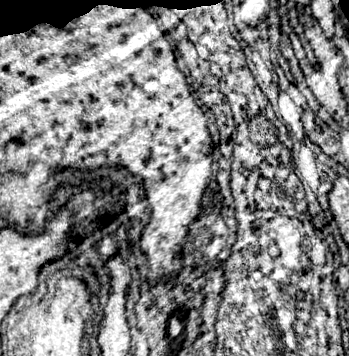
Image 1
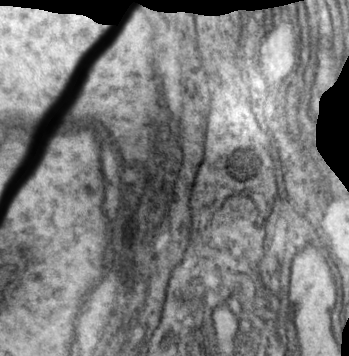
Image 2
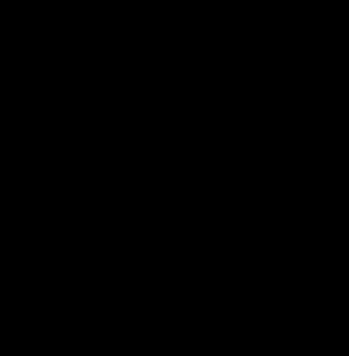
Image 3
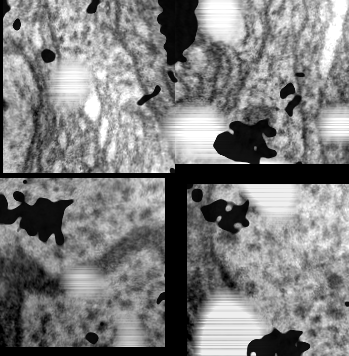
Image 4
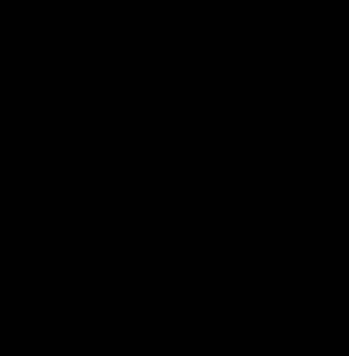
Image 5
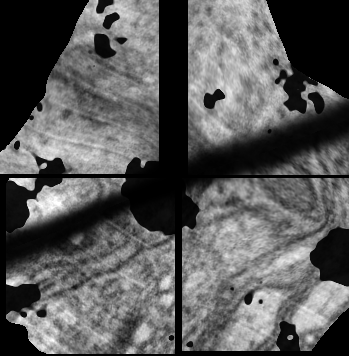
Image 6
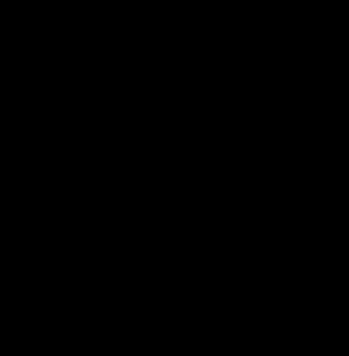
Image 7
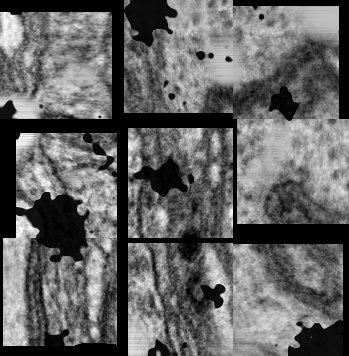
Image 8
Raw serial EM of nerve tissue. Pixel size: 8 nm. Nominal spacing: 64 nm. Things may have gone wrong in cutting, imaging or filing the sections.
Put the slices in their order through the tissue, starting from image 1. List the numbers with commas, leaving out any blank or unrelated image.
1, 6, 8, 2, 4

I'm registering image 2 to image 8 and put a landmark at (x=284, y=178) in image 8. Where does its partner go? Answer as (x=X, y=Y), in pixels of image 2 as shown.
(x=29, y=229)

